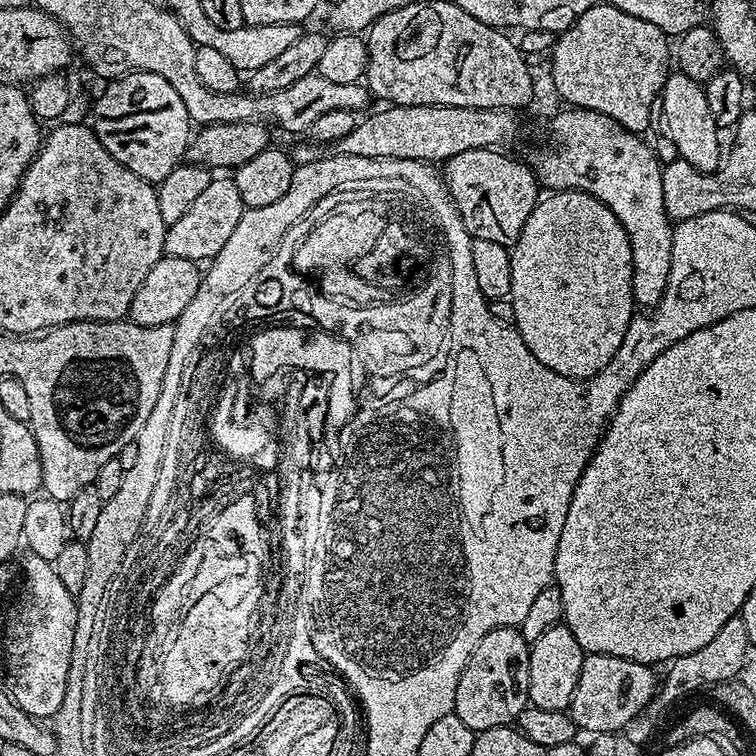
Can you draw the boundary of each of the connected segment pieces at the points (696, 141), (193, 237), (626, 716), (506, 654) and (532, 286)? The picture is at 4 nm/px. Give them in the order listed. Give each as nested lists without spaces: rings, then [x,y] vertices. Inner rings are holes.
[[[679,70],[669,71],[664,79],[664,88],[660,92],[658,112],[664,115],[663,131],[677,146],[679,159],[685,160],[700,171],[715,172],[722,163],[720,136],[722,129],[710,115],[710,105],[706,103],[703,83],[690,78]]]
[[[213,178],[210,186],[206,186],[206,191],[190,205],[190,210],[186,210],[186,214],[182,214],[178,222],[167,225],[164,233],[164,255],[174,258],[190,258],[197,262],[211,260],[229,240],[234,226],[238,226],[238,218],[242,218],[244,209],[242,194],[238,194],[235,179]]]
[[[587,653],[582,662],[582,674],[578,674],[578,686],[574,686],[574,698],[567,711],[581,733],[623,733],[624,728],[647,704],[653,703],[658,691],[656,676],[647,664],[630,662],[626,658],[606,654]]]
[[[519,627],[490,630],[490,634],[474,646],[474,654],[470,654],[470,662],[466,662],[466,670],[462,670],[458,678],[458,690],[454,694],[452,707],[454,715],[462,718],[472,732],[515,725],[522,710],[529,707],[529,647],[530,642],[522,638]]]
[[[552,192],[545,200],[543,197],[534,206],[530,218],[526,218],[526,226],[522,226],[522,234],[518,234],[518,242],[510,249],[512,257],[510,262],[510,278],[512,279],[510,299],[517,319],[514,327],[520,333],[522,342],[526,342],[530,354],[534,354],[534,358],[538,358],[538,362],[542,362],[542,366],[554,370],[554,374],[562,374],[571,380],[589,380],[608,365],[610,358],[614,358],[614,354],[618,354],[618,346],[622,346],[622,342],[626,338],[626,330],[634,318],[634,311],[632,312],[634,301],[632,298],[631,241],[622,222],[613,219],[611,212],[605,209],[604,204],[598,198],[585,192]]]

